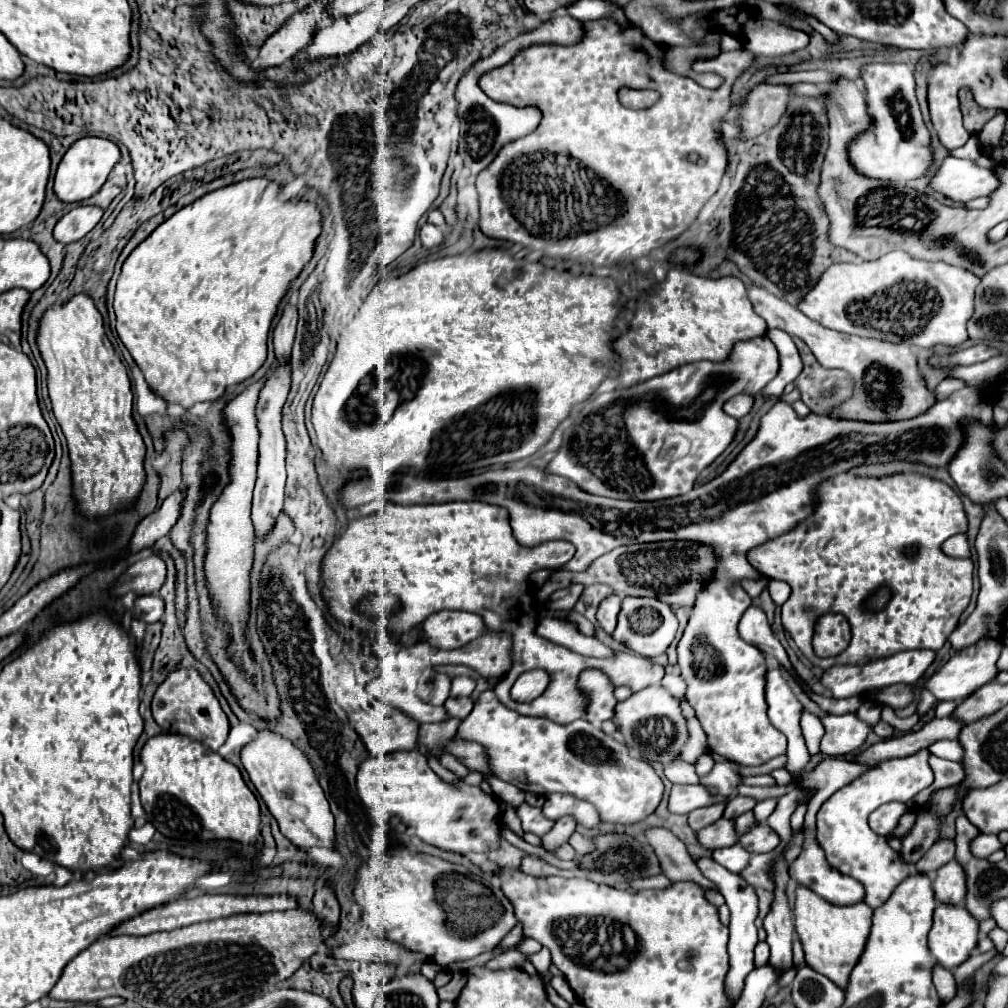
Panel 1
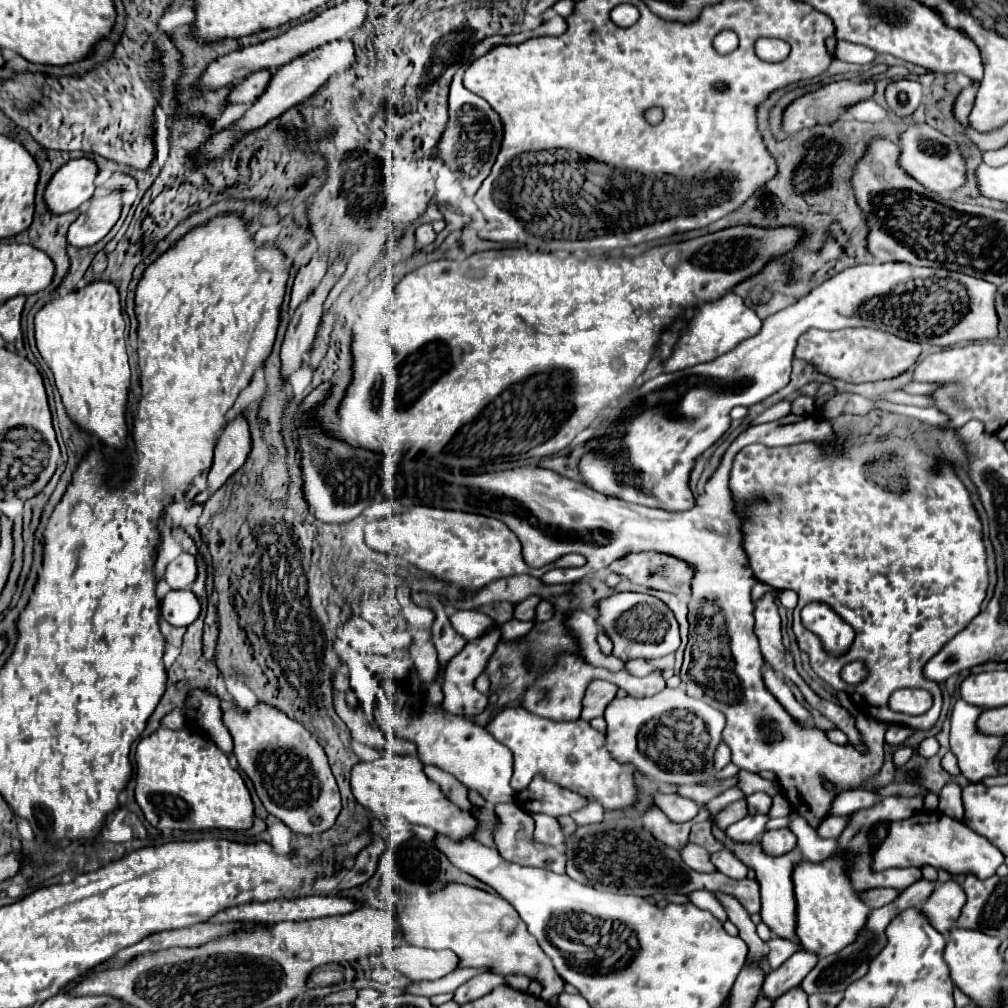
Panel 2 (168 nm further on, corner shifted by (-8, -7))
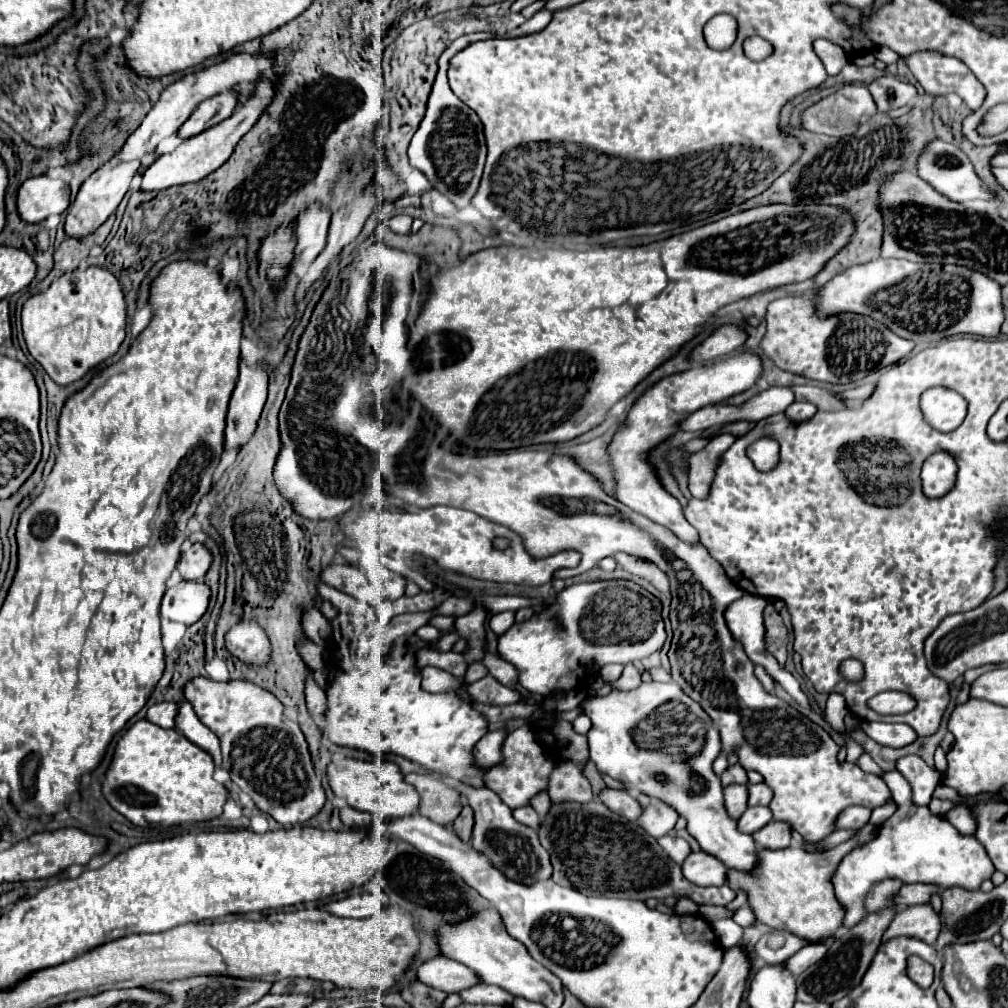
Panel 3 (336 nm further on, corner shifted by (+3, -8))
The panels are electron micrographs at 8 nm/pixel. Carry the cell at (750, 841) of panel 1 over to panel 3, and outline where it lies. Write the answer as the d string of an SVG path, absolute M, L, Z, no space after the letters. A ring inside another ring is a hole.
M770 821L766 827L754 833L754 841L758 849L784 849L790 845L792 825L784 821Z

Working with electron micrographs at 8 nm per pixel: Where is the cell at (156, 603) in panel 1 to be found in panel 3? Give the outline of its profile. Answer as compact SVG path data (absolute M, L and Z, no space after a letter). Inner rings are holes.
M180 581L162 599L162 617L184 625L196 623L208 609L210 587L202 581Z

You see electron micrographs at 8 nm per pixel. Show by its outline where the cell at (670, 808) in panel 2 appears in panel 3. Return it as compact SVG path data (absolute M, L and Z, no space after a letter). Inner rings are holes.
M652 799L652 803L642 811L638 825L644 827L644 831L648 831L652 837L658 839L658 837L670 833L674 829L676 821L678 821L678 813L670 805L662 803L658 799Z

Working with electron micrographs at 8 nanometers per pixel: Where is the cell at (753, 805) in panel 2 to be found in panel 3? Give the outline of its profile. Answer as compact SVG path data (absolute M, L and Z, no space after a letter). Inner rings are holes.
M758 783L758 785L748 785L750 791L750 799L748 805L756 807L756 805L768 805L772 801L772 789L766 783Z

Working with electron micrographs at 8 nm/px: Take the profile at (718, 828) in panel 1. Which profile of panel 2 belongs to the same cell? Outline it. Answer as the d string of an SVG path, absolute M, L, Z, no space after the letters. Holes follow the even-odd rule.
M755 814L755 816L745 816L743 820L735 822L725 830L727 838L733 838L733 842L753 842L759 834L765 830L765 822L769 818L765 814Z

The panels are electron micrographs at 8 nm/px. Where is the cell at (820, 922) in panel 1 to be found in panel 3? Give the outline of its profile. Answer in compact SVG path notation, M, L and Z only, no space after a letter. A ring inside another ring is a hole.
M872 823L864 825L858 835L834 849L824 853L808 853L804 849L780 849L758 851L758 863L752 871L736 871L728 869L726 883L734 887L734 891L746 891L748 903L756 915L756 919L772 929L786 929L802 939L812 943L824 941L836 933L844 919L844 907L838 903L832 887L832 873L838 867L840 859L850 853L856 845L870 841L876 835L876 827Z

